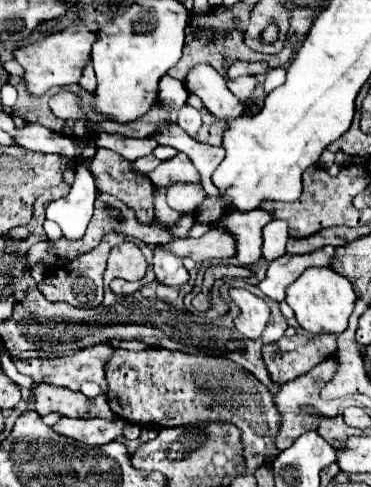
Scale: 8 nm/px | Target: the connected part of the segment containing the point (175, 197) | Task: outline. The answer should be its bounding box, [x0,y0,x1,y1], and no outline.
[167,182,205,212]

